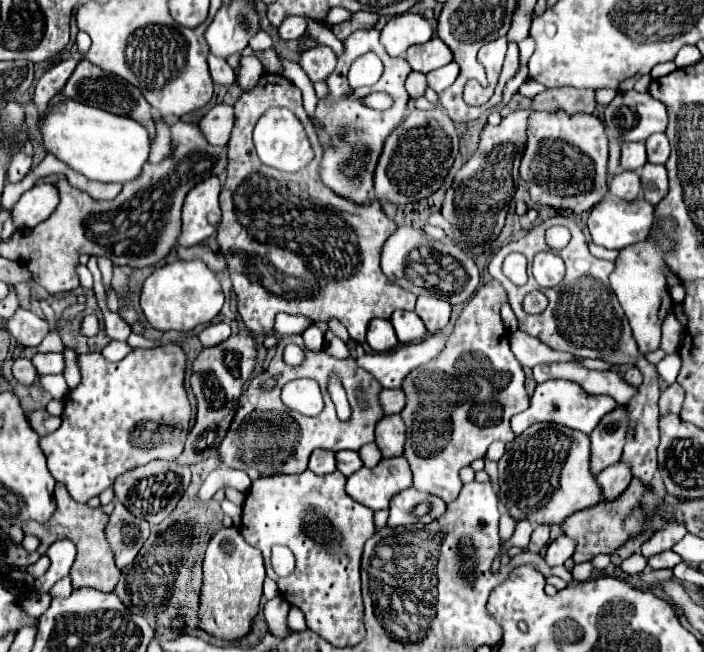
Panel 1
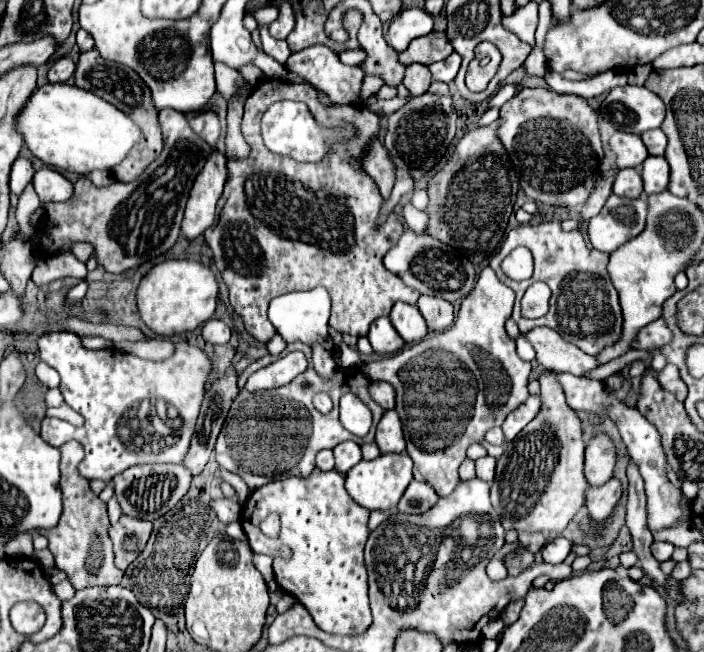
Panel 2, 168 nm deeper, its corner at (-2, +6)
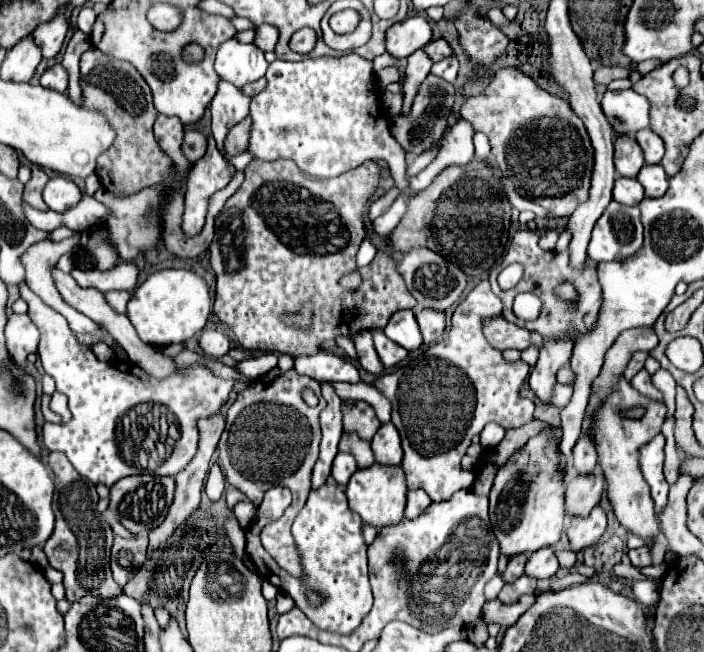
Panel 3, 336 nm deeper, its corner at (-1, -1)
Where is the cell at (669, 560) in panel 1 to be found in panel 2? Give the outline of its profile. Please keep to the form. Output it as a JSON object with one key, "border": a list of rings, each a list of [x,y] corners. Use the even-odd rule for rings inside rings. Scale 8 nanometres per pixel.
{"border":[[[654,542],[652,544],[652,554],[658,562],[666,562],[672,558],[672,552],[674,552],[674,546],[670,542]]]}

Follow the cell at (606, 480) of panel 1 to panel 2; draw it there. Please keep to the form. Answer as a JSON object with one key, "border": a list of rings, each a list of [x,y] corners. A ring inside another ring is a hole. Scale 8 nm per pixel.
{"border":[[[610,478],[606,484],[590,488],[586,492],[586,508],[588,508],[588,516],[594,520],[606,520],[614,506],[618,504],[622,496],[622,484],[618,478]]]}

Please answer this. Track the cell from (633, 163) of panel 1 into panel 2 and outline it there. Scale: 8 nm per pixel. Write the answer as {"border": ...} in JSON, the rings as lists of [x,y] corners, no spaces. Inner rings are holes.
{"border":[[[614,132],[610,138],[610,150],[616,154],[618,168],[636,168],[648,158],[642,138],[624,132]]]}

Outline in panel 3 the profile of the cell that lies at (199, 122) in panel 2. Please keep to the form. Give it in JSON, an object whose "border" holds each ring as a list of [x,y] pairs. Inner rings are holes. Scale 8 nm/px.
{"border":[[[187,131],[185,139],[183,139],[183,155],[187,155],[187,159],[191,163],[195,163],[197,159],[201,159],[207,151],[207,139],[203,133],[199,131]]]}

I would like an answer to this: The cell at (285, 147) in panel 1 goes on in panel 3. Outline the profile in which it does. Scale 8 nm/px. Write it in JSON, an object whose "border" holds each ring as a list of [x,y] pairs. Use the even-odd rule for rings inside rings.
{"border":[[[347,53],[343,57],[317,57],[303,61],[279,61],[275,59],[267,69],[267,87],[251,99],[253,119],[249,131],[247,151],[255,159],[277,161],[291,159],[303,173],[311,177],[335,177],[369,159],[383,159],[391,165],[391,175],[399,189],[407,187],[405,181],[405,151],[399,147],[389,131],[389,117],[375,91],[375,71],[373,61],[359,57],[357,53]]]}

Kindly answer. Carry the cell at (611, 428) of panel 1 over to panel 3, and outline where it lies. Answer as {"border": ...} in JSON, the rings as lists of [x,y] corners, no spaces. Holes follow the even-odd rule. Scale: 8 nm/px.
{"border":[[[601,471],[587,477],[575,477],[567,483],[565,511],[569,517],[587,517],[595,505],[599,505],[605,479]]]}

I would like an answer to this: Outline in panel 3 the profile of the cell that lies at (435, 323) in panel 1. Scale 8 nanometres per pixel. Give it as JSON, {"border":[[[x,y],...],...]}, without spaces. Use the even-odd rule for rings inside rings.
{"border":[[[421,309],[419,313],[415,313],[415,317],[421,327],[421,335],[423,335],[425,345],[437,341],[443,335],[443,329],[445,329],[445,313],[443,311]]]}

